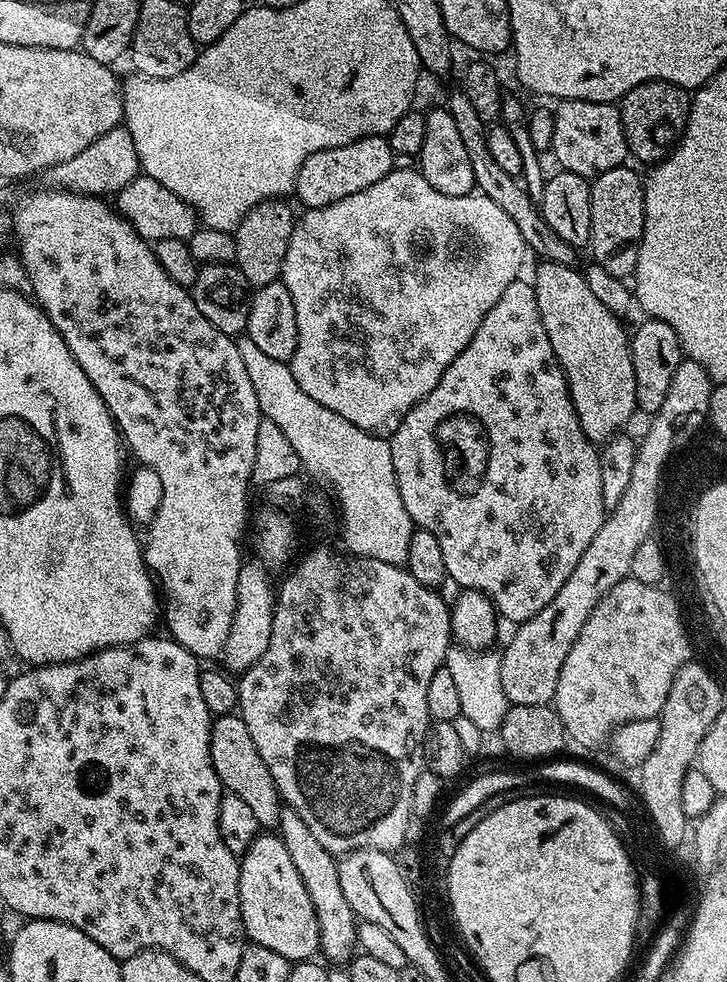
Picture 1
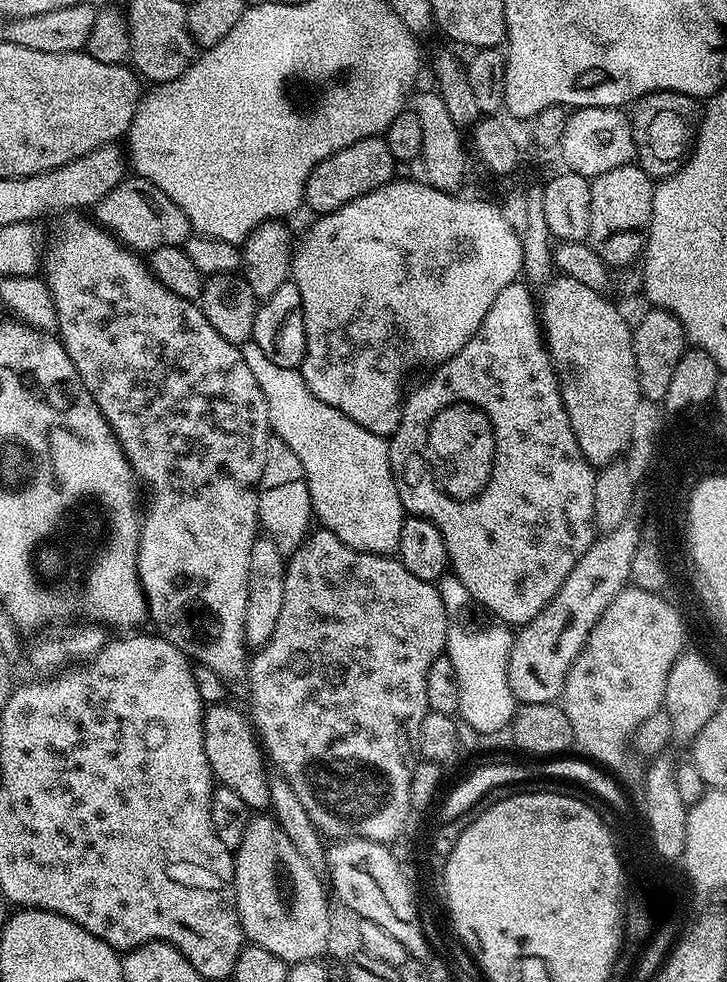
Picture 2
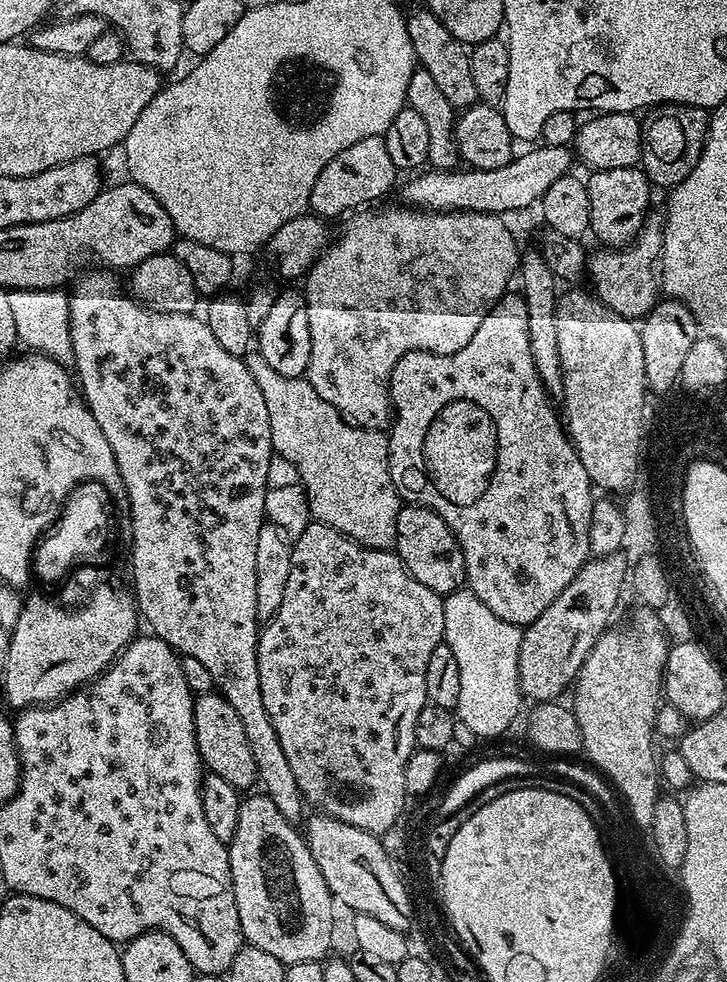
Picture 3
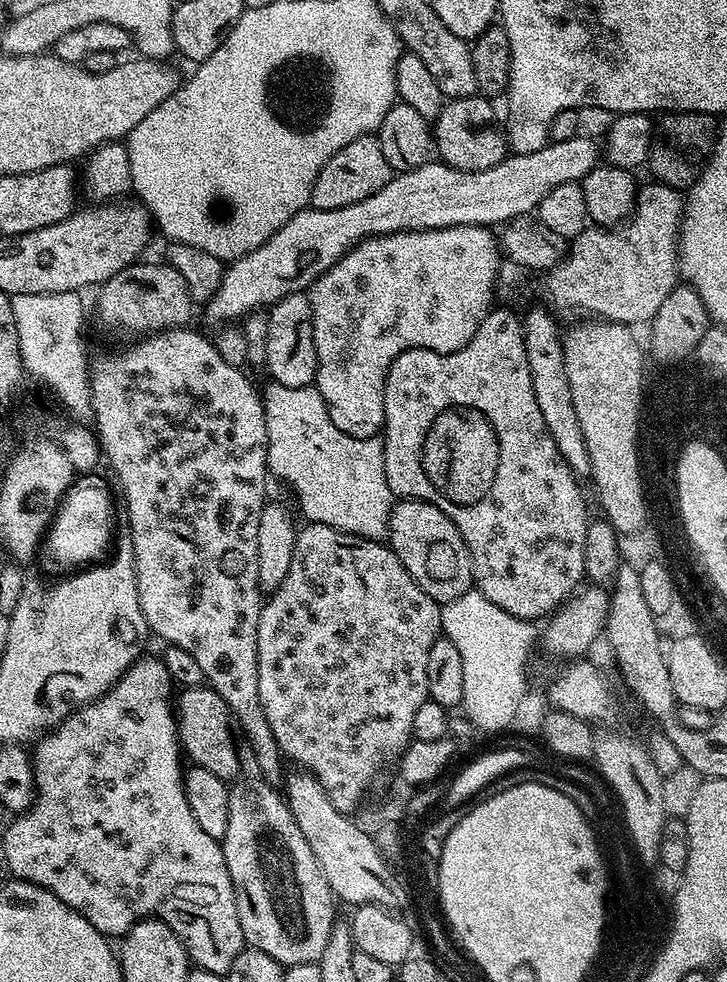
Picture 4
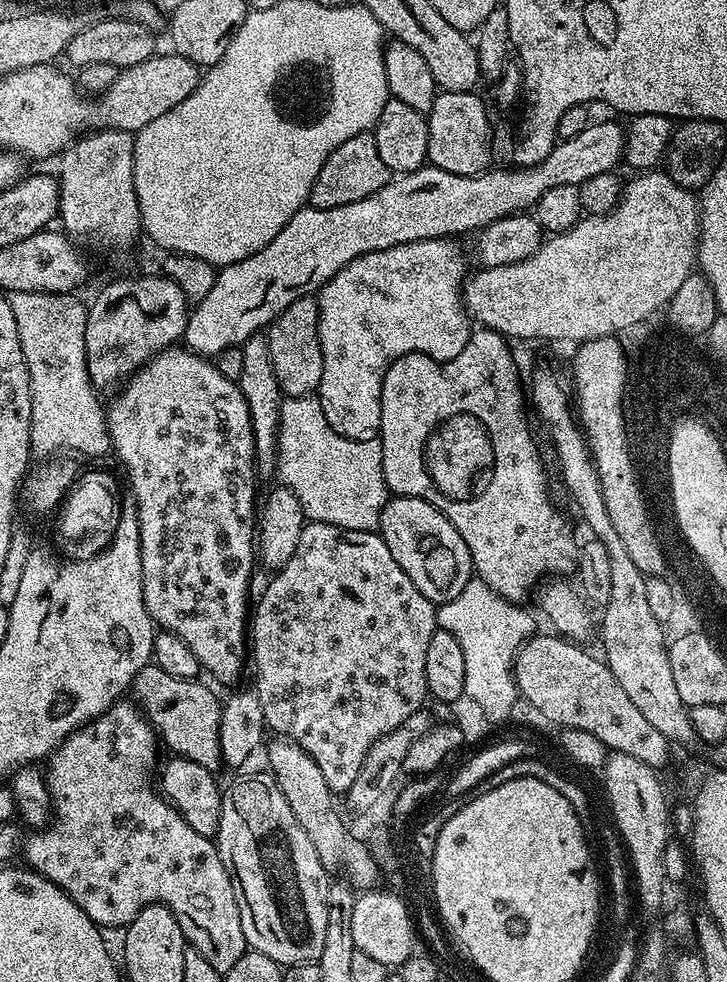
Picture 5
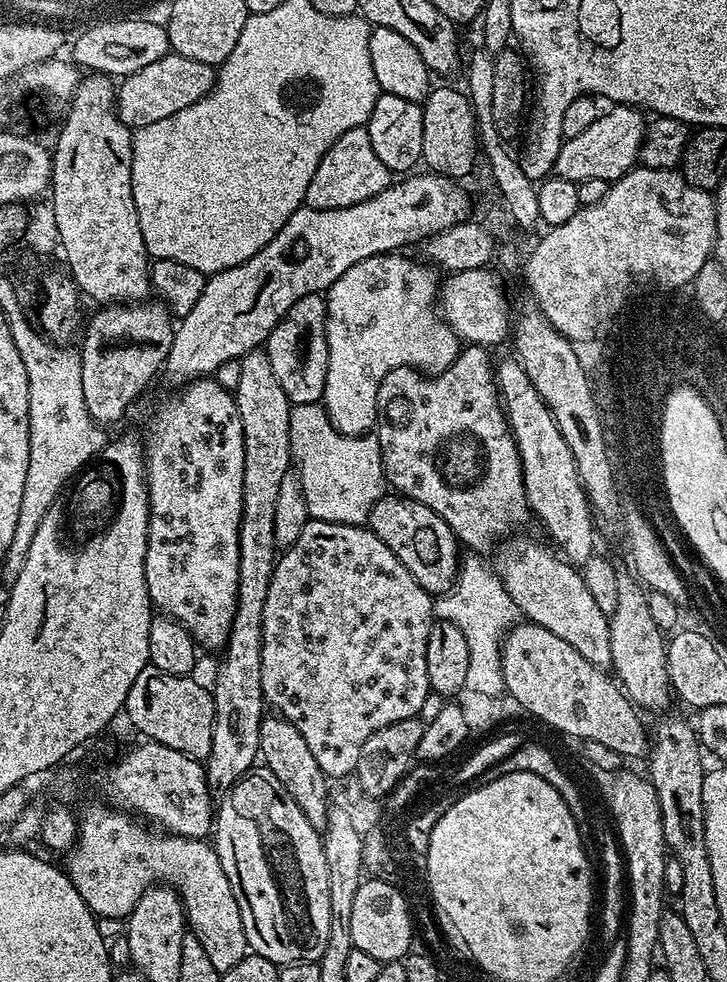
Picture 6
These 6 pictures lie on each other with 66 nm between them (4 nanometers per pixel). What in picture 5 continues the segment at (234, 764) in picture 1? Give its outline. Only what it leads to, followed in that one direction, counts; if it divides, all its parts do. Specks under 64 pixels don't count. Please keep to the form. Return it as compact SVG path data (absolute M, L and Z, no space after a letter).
M149 662L132 681L131 691L136 692L135 703L152 725L159 743L163 747L165 744L173 757L198 762L198 766L206 766L206 770L216 774L222 768L224 758L220 745L222 700L200 683L199 679L183 680L168 676L166 670Z

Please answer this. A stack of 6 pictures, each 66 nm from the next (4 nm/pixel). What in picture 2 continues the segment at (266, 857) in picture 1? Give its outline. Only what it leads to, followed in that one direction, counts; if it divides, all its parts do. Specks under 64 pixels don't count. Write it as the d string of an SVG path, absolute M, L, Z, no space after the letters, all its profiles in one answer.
M271 814L253 815L252 821L248 823L246 838L242 838L242 846L238 846L238 850L234 853L234 859L236 862L236 909L240 915L240 925L244 931L245 941L248 944L262 946L262 950L270 950L270 954L278 954L278 958L282 958L289 965L297 964L303 960L321 959L325 955L323 952L328 948L328 939L332 936L332 920L328 917L329 893L326 888L326 893L324 893L324 888L320 885L319 878L316 877L317 869L308 864L306 858L302 858L302 854L298 854L298 850L294 850L294 842L290 842L290 838L286 838L286 830L282 830L282 826L276 821L275 816Z

